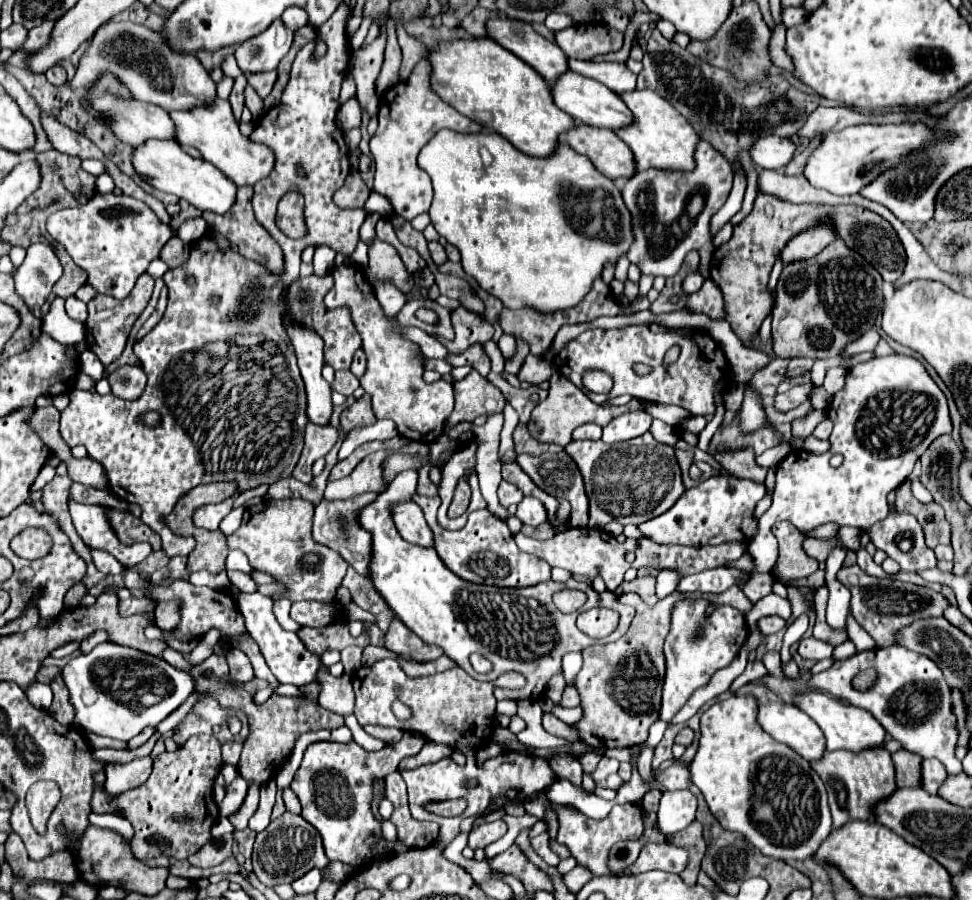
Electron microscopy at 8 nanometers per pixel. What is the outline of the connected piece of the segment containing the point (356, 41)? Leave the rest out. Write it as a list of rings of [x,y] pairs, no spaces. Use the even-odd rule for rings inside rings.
[[[363,18],[362,23],[356,33],[350,39],[350,45],[353,50],[358,50],[361,48],[367,32],[372,24],[372,20],[368,18]]]

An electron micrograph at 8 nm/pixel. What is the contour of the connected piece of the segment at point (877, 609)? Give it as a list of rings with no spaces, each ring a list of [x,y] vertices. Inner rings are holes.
[[[858,565],[842,567],[838,571],[838,581],[846,585],[852,593],[852,615],[862,629],[876,641],[876,647],[894,647],[898,645],[898,631],[908,627],[910,623],[926,617],[942,617],[944,611],[952,605],[942,593],[930,587],[918,587],[914,583],[906,583],[900,579],[872,577],[858,569]]]

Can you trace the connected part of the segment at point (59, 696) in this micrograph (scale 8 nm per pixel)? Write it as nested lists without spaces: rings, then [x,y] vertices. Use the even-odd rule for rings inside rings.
[[[60,675],[54,677],[50,687],[54,691],[54,701],[52,701],[50,713],[56,717],[56,721],[60,721],[64,725],[74,723],[74,707],[70,703],[70,693],[68,693],[68,687],[66,687],[64,679]]]

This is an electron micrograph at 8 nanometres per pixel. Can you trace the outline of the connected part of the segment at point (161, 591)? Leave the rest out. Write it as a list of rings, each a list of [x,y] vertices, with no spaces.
[[[90,549],[92,553],[92,561],[96,565],[96,569],[102,573],[114,574],[121,573],[124,575],[124,583],[130,591],[144,591],[146,595],[152,595],[152,603],[154,605],[160,605],[162,601],[172,601],[176,599],[180,605],[178,605],[178,613],[180,613],[180,623],[174,631],[162,631],[164,639],[170,639],[170,637],[184,637],[184,635],[192,635],[192,637],[202,637],[206,635],[210,629],[218,629],[220,631],[220,643],[224,645],[234,645],[234,641],[242,635],[246,635],[246,625],[244,625],[244,615],[240,613],[238,609],[238,603],[236,599],[232,597],[230,591],[226,589],[212,589],[212,587],[196,587],[192,585],[190,581],[184,581],[184,579],[174,579],[170,581],[168,585],[154,585],[150,579],[142,577],[140,573],[136,573],[132,569],[126,570],[122,567],[114,557],[110,557],[108,553],[102,553],[102,551],[96,551],[96,549]]]

